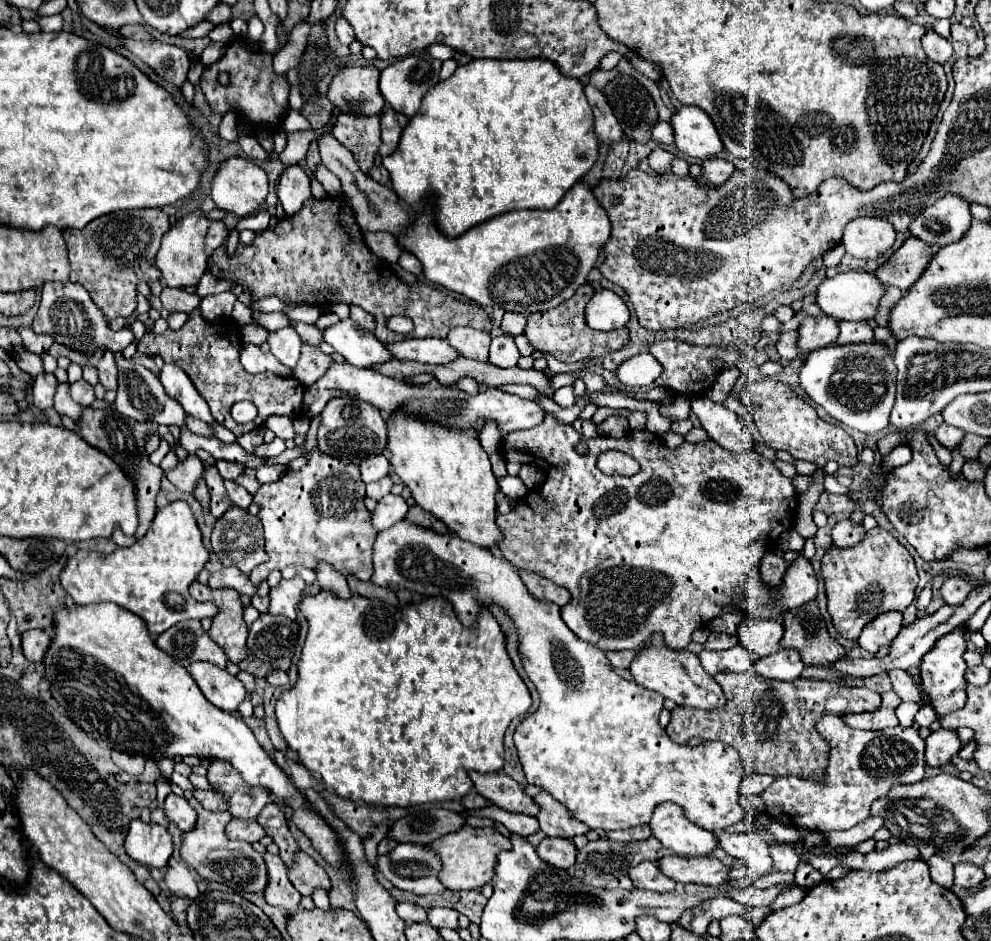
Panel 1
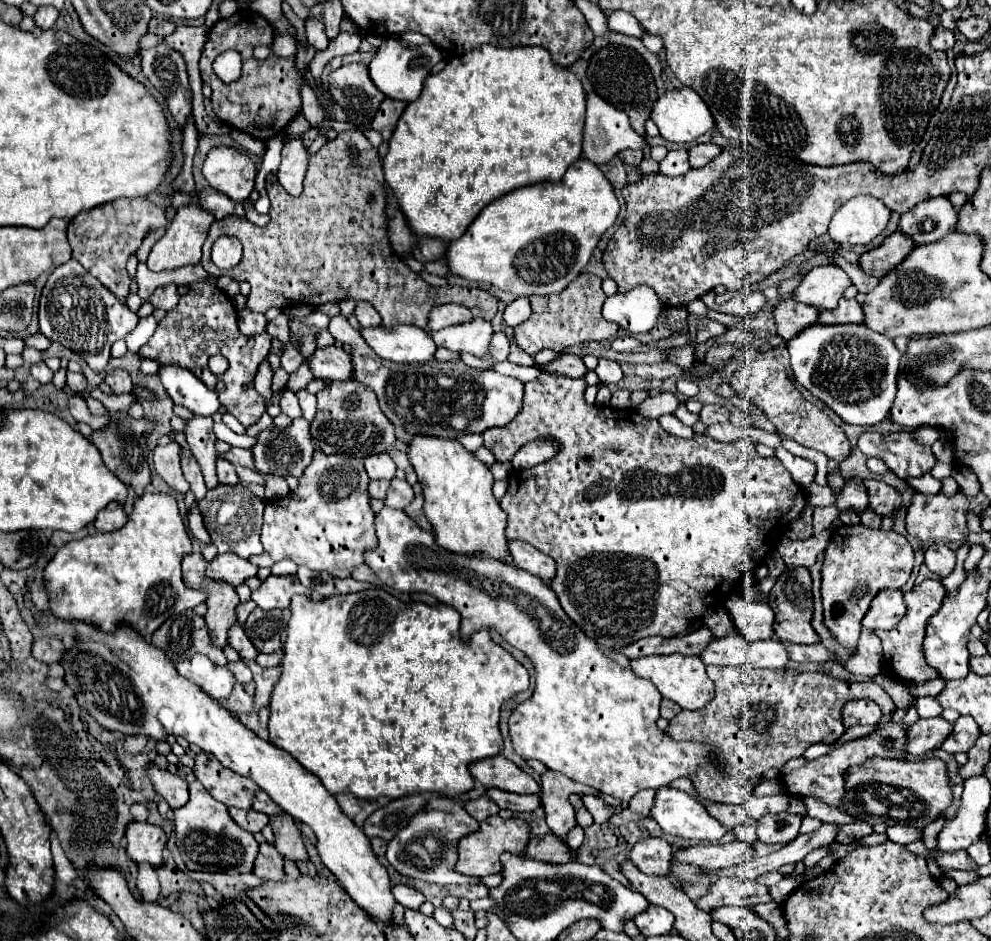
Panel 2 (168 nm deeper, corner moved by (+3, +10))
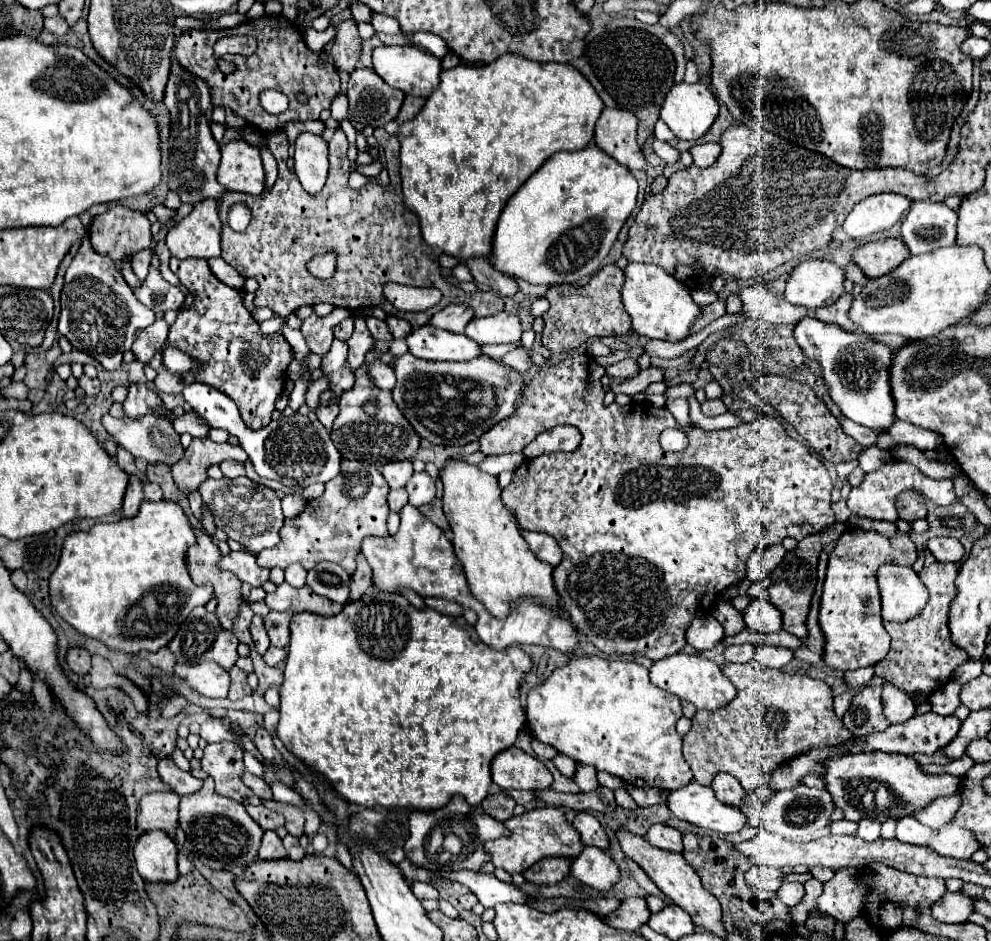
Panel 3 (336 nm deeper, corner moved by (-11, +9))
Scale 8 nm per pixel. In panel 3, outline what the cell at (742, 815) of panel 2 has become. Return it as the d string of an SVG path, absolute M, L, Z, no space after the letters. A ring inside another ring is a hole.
M717 774L713 778L713 784L711 784L715 796L727 804L727 806L735 806L735 808L741 808L743 806L743 798L747 796L747 792L743 790L743 786L739 786L739 782L731 776L731 774Z

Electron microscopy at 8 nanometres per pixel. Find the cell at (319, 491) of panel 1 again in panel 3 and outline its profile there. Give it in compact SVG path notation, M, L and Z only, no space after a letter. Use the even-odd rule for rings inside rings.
M341 460L345 470L339 472L331 482L325 484L325 492L309 500L305 510L295 518L285 518L279 536L281 542L273 550L263 550L257 554L257 564L265 568L287 568L291 564L301 564L305 570L311 570L315 564L327 560L339 564L349 576L355 572L355 558L361 552L361 542L367 536L389 536L387 532L387 492L389 486L377 466L359 462L359 460Z

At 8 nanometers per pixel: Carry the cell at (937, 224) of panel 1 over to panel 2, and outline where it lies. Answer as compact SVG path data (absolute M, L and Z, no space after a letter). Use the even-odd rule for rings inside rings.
M933 197L915 205L899 219L899 231L913 239L915 245L925 245L943 239L957 223L957 209L947 197Z

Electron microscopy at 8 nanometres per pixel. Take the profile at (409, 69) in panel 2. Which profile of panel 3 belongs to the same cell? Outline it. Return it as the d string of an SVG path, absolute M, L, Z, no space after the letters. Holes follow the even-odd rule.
M379 46L373 50L373 70L391 86L397 90L403 90L411 96L429 98L435 88L439 86L439 74L441 74L441 58L433 56L431 52L425 52L417 46Z

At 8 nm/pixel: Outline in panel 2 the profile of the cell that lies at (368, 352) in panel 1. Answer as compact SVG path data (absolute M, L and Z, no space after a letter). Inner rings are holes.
M397 325L397 327L375 327L361 329L363 339L373 347L379 357L385 357L395 363L425 363L435 357L437 345L431 335L415 325Z

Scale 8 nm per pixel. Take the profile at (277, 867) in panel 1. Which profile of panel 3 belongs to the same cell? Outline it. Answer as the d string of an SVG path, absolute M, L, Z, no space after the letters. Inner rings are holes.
M265 832L261 848L259 848L259 860L267 858L287 858L287 850L281 844L281 838L275 832Z

